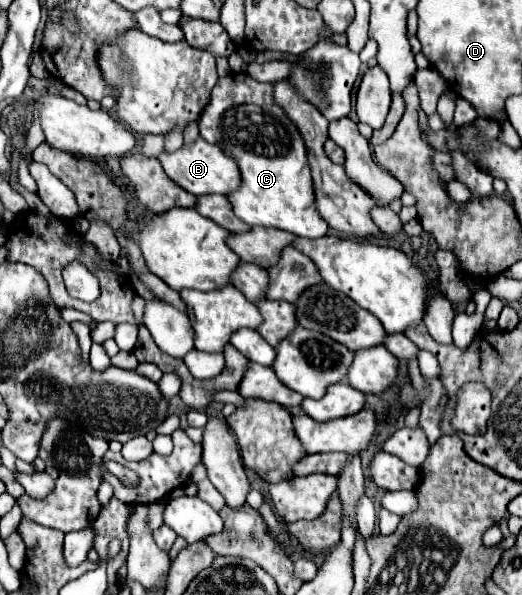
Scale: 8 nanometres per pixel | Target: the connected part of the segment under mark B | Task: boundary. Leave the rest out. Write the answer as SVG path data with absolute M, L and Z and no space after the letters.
M201 136L195 142L191 142L191 144L183 144L175 152L165 152L163 150L157 158L159 158L165 174L175 184L179 184L183 190L187 190L187 192L191 192L195 196L211 194L211 192L227 194L227 192L233 192L239 186L239 168L233 162L233 158L229 158L219 146L209 144Z

